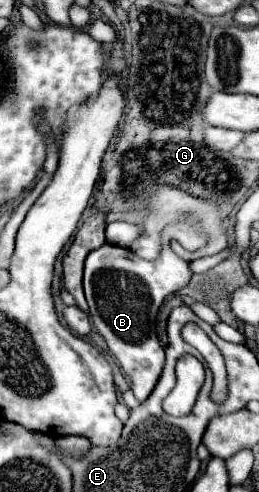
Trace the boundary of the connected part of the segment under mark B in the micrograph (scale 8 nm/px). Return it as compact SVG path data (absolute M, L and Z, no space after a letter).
M104 243L86 257L84 293L92 323L104 337L112 355L120 361L138 401L146 401L164 367L164 349L154 331L158 309L168 295L184 289L191 279L190 263L180 259L172 249L166 255L160 253L156 261L146 261L132 255L126 247Z

